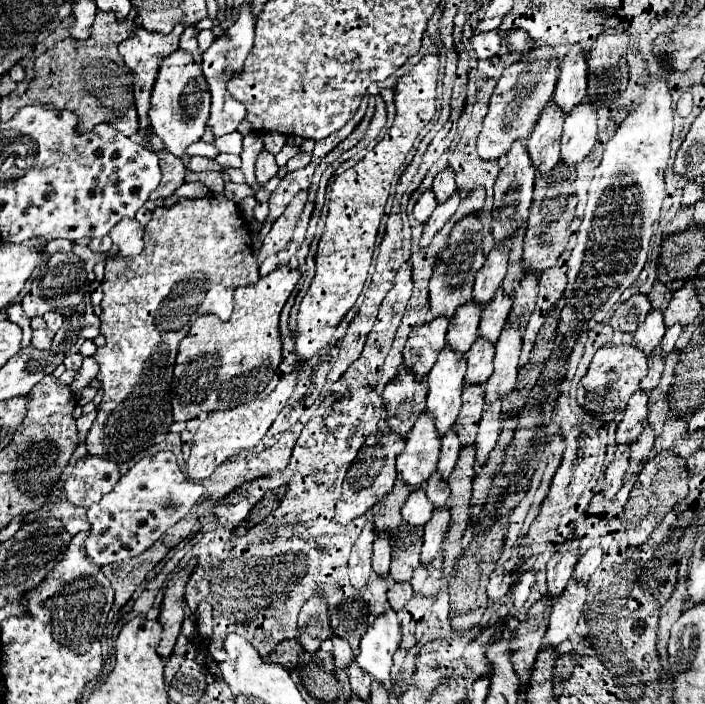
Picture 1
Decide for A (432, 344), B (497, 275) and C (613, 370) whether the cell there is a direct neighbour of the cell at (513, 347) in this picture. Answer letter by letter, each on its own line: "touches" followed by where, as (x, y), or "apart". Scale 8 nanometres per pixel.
A: apart
B: apart
C: apart

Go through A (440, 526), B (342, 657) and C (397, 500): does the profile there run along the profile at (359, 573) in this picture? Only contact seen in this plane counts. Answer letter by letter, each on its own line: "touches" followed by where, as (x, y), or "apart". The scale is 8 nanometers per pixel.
A: apart
B: apart
C: touches (374, 524)

